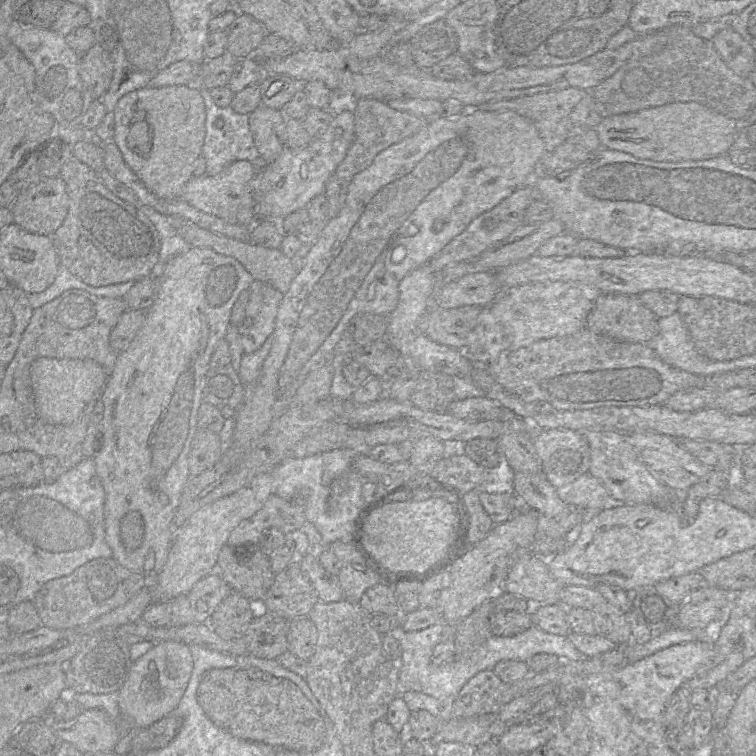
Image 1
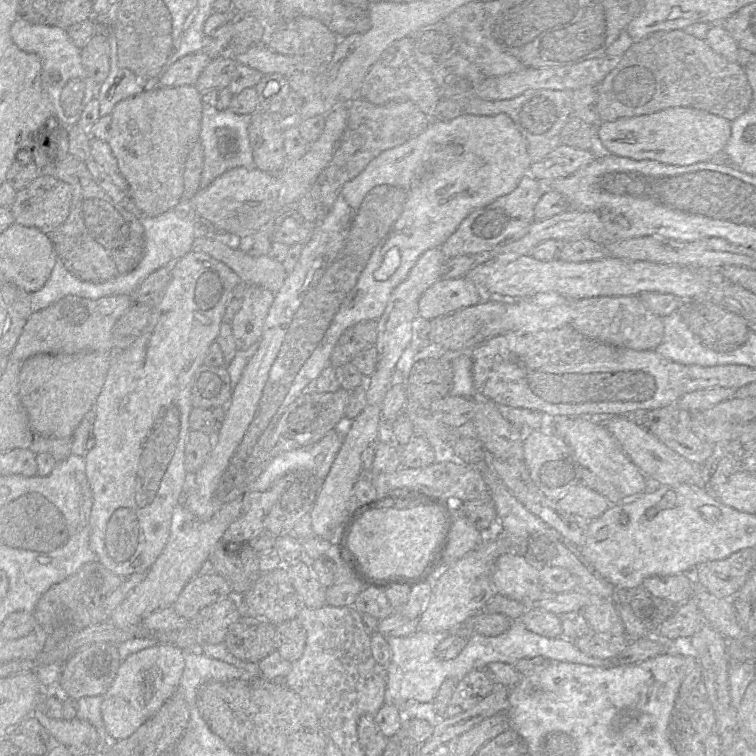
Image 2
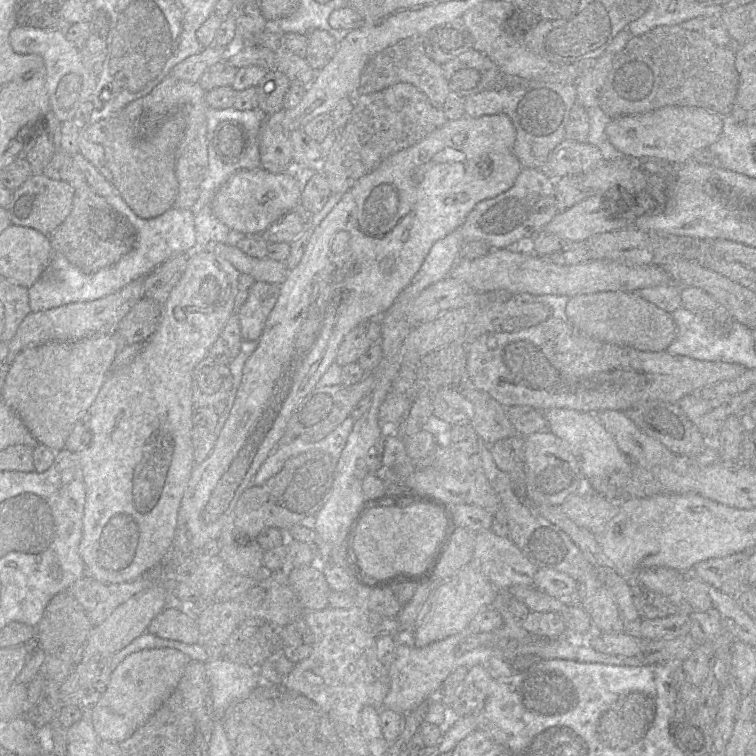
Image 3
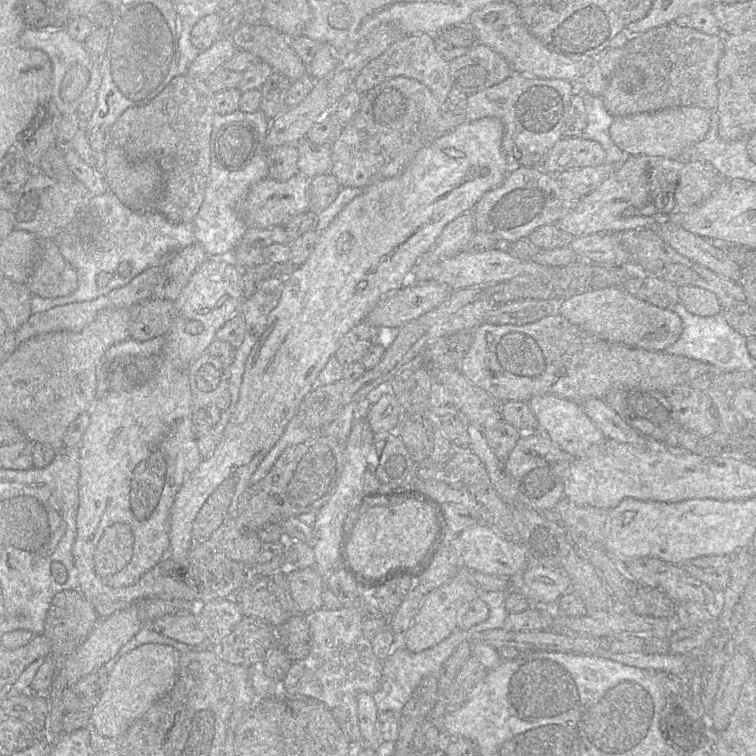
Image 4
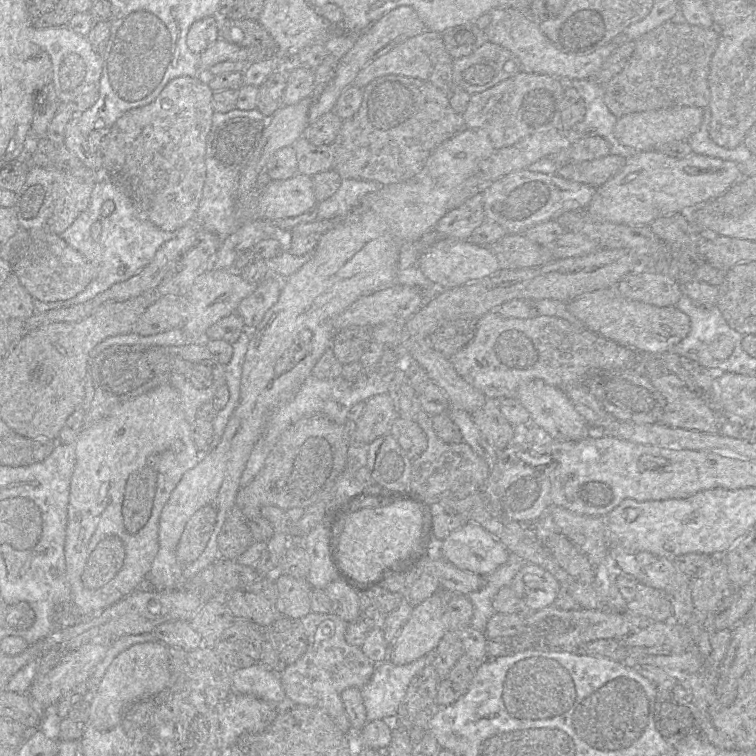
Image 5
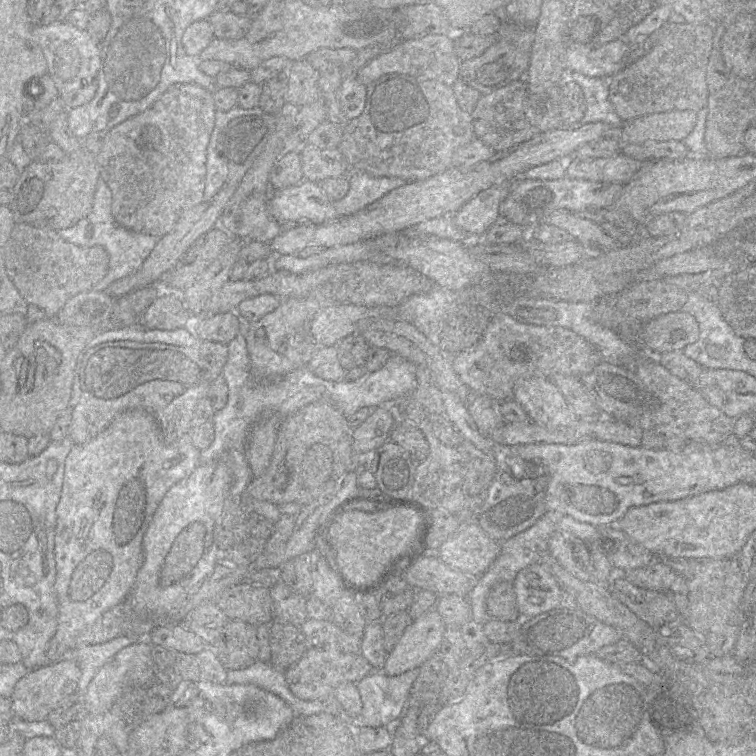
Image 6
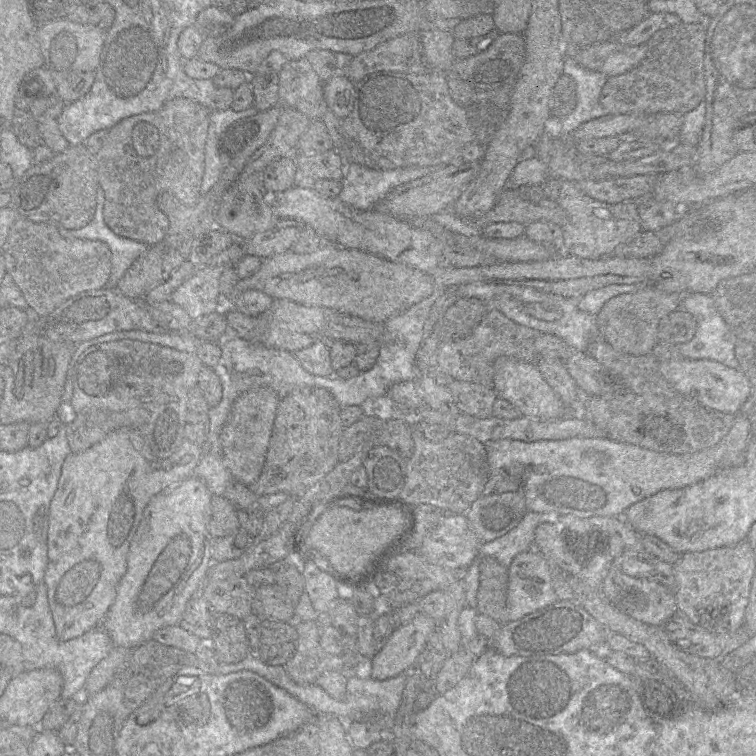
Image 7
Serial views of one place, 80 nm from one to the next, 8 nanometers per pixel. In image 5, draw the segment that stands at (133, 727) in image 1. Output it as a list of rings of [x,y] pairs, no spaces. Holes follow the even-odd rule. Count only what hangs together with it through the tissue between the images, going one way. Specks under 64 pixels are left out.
[[[161,642],[138,643],[120,653],[102,677],[90,707],[89,724],[110,730],[121,721],[132,704],[163,691],[170,681],[170,656]]]

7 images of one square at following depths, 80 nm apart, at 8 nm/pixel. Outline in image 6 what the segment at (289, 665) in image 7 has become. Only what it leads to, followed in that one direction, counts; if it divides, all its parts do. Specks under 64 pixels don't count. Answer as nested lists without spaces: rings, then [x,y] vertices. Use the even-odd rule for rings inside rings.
[[[307,618],[300,626],[305,639],[306,651],[292,666],[284,670],[288,687],[301,700],[328,701],[335,698],[335,690],[341,683],[357,683],[374,668],[360,653],[345,653],[339,646],[342,631],[333,621]]]

